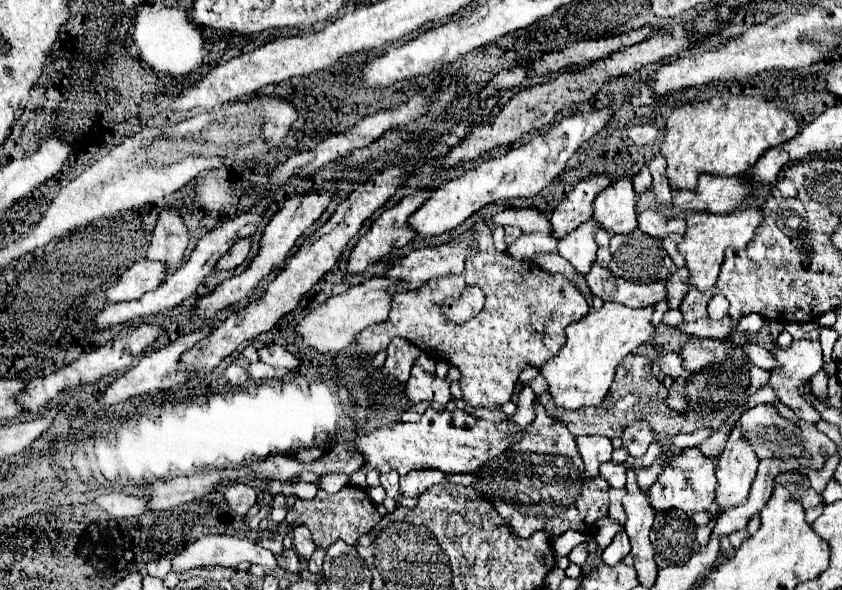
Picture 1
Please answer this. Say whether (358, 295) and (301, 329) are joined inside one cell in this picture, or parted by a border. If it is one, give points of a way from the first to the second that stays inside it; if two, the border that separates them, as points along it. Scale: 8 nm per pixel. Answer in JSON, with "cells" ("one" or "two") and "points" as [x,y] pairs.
{"cells":"one","points":[[330,313]]}

